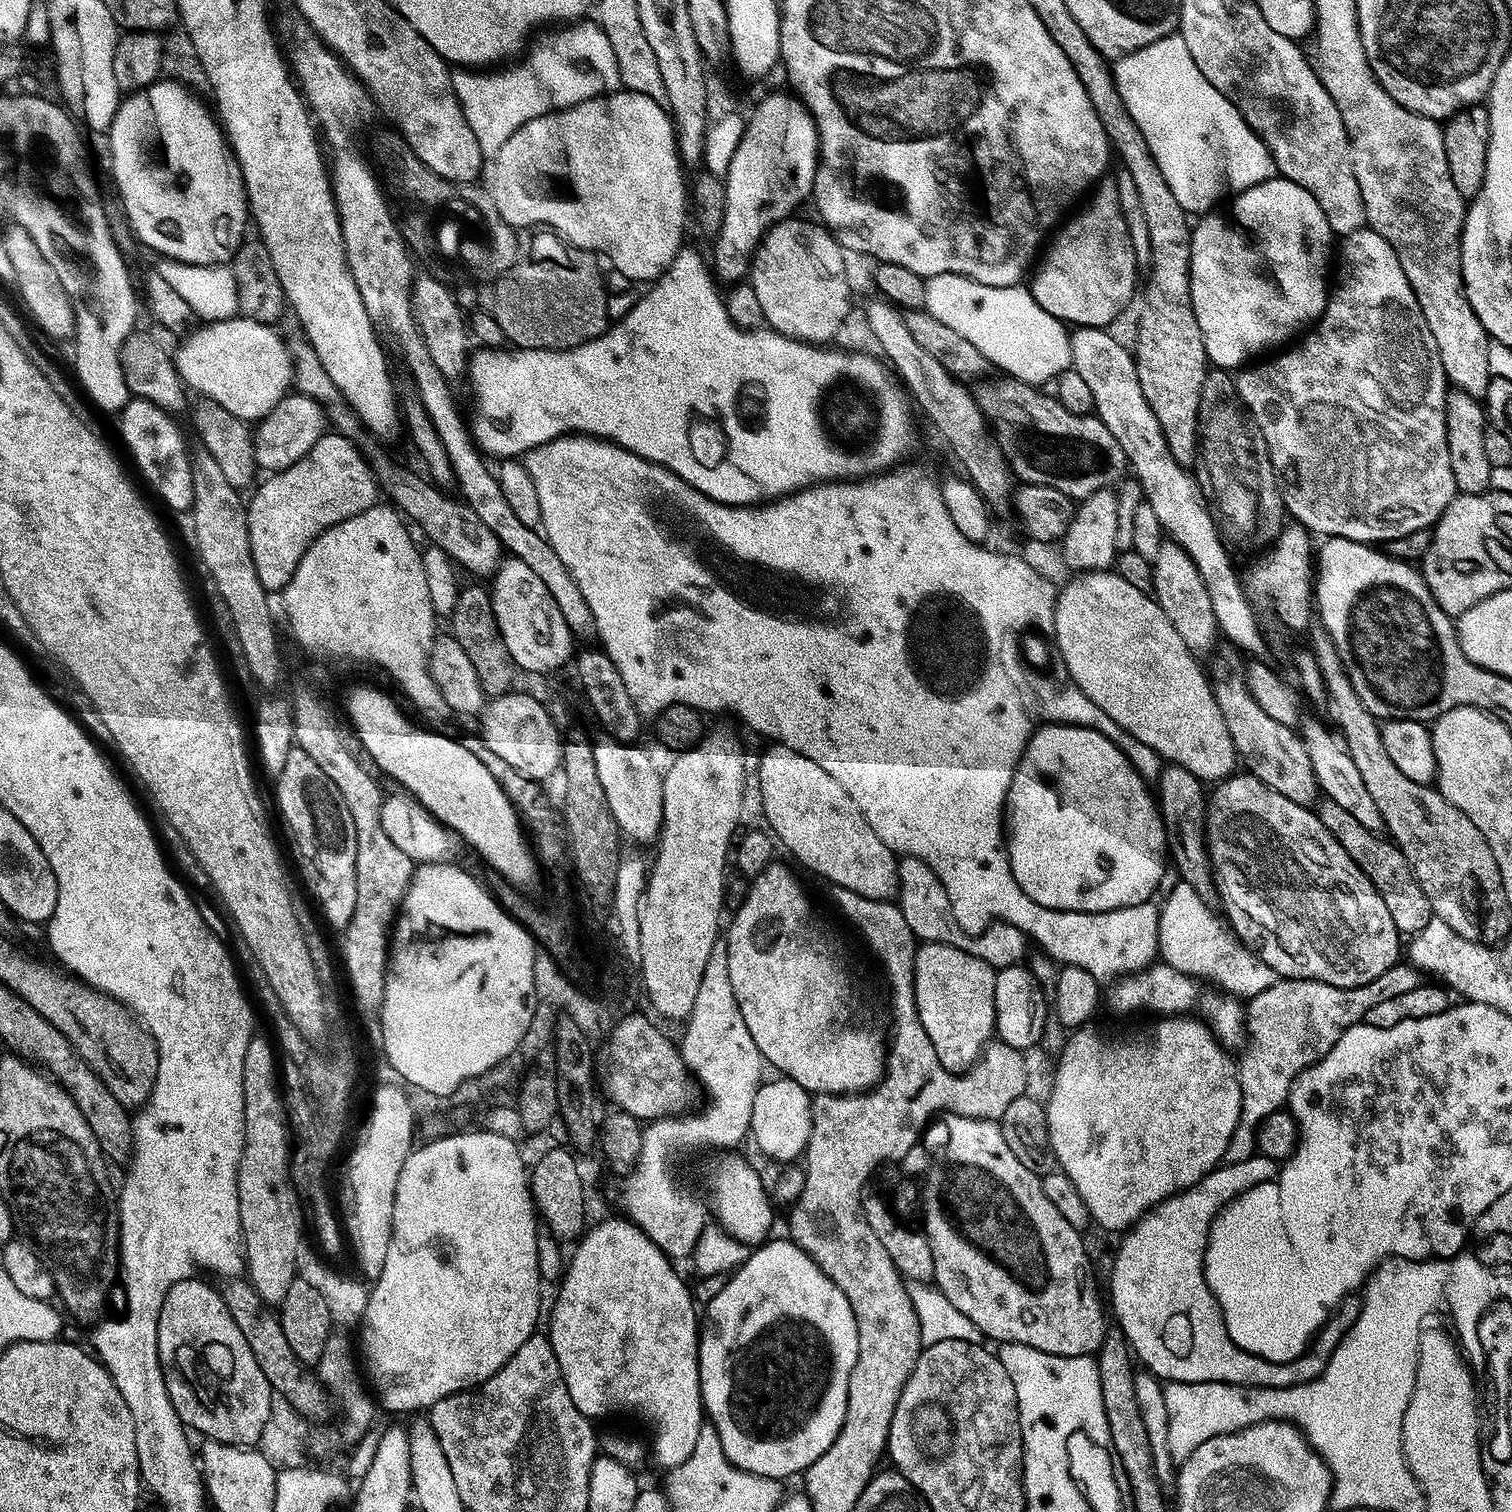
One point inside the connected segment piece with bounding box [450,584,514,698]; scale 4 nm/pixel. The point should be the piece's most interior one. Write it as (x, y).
(473, 625)

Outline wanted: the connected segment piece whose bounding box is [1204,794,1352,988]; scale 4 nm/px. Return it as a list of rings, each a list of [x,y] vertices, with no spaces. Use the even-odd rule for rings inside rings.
[[[1209,795],[1206,800],[1204,834],[1208,838],[1208,857],[1212,859],[1212,882],[1216,886],[1218,904],[1224,907],[1223,919],[1227,926],[1235,932],[1236,937],[1255,956],[1262,958],[1262,962],[1266,962],[1266,966],[1270,966],[1276,972],[1277,977],[1290,980],[1317,980],[1336,988],[1336,976],[1344,976],[1344,932],[1352,932],[1352,920],[1348,920],[1348,916],[1344,916],[1344,908],[1340,908],[1340,900],[1336,900],[1336,892],[1332,892],[1332,888],[1328,888],[1328,884],[1324,884],[1324,880],[1320,880],[1320,876],[1312,876],[1312,872],[1308,872],[1308,868],[1304,868],[1304,860],[1300,860],[1300,856],[1292,854],[1292,848],[1286,847],[1282,842],[1280,832],[1276,832],[1276,828],[1272,828],[1272,824],[1268,824],[1268,816],[1264,816],[1264,812],[1256,812],[1256,808],[1232,808],[1230,802],[1224,801],[1224,796]],[[1304,964],[1308,964],[1308,968],[1320,968],[1320,972],[1300,972],[1300,968],[1304,968]]]

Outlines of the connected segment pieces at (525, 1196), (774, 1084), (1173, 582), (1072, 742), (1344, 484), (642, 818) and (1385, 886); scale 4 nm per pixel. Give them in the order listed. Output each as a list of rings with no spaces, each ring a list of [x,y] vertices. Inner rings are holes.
[[[461,1130],[452,1133],[451,1136],[442,1136],[439,1140],[430,1140],[421,1143],[421,1148],[419,1145],[415,1150],[409,1152],[408,1157],[404,1160],[402,1170],[400,1171],[398,1186],[396,1187],[394,1214],[392,1215],[390,1250],[386,1253],[386,1266],[383,1266],[381,1276],[371,1285],[368,1294],[368,1304],[364,1307],[364,1313],[362,1315],[362,1323],[364,1322],[364,1356],[368,1359],[368,1376],[372,1379],[373,1386],[376,1387],[377,1393],[375,1392],[375,1395],[378,1397],[379,1407],[381,1409],[384,1407],[388,1412],[412,1412],[411,1414],[416,1414],[421,1411],[419,1408],[424,1408],[423,1410],[431,1409],[434,1402],[438,1402],[450,1394],[471,1390],[483,1384],[485,1380],[490,1379],[492,1375],[512,1357],[514,1350],[518,1350],[518,1346],[522,1346],[522,1342],[526,1342],[526,1338],[532,1336],[537,1331],[536,1319],[540,1316],[540,1286],[542,1286],[542,1279],[539,1272],[538,1242],[536,1241],[538,1213],[532,1198],[530,1176],[526,1171],[526,1164],[524,1168],[523,1162],[520,1161],[519,1154],[516,1153],[516,1147],[518,1147],[517,1141],[503,1137],[502,1134],[496,1134],[492,1131],[479,1131],[480,1132],[467,1132],[467,1130]]]
[[[776,1078],[761,1083],[752,1099],[750,1117],[750,1140],[764,1156],[772,1160],[792,1160],[801,1155],[808,1146],[812,1133],[812,1110],[814,1107],[811,1095],[801,1084],[787,1078]]]
[[[1156,558],[1152,564],[1152,588],[1154,599],[1160,608],[1170,618],[1174,630],[1186,642],[1188,649],[1193,654],[1200,652],[1211,653],[1212,639],[1218,636],[1214,610],[1210,604],[1210,594],[1206,590],[1206,582],[1202,582],[1202,574],[1194,566],[1192,560],[1179,558],[1180,560],[1160,560]]]
[[[1051,722],[1040,727],[1037,727],[1032,737],[1028,739],[1028,745],[1024,748],[1014,778],[1008,787],[1006,801],[1006,847],[1008,861],[1018,886],[1022,886],[1022,890],[1030,894],[1030,898],[1034,898],[1038,906],[1046,906],[1063,912],[1109,912],[1149,903],[1157,895],[1156,887],[1166,867],[1166,857],[1169,855],[1168,835],[1164,832],[1164,823],[1160,817],[1157,801],[1152,792],[1148,793],[1149,785],[1136,773],[1134,766],[1128,760],[1128,755],[1098,730],[1081,728],[1079,724]]]
[[[1365,226],[1343,237],[1339,244],[1340,269],[1337,272],[1335,269],[1334,287],[1331,289],[1328,305],[1315,325],[1316,332],[1310,333],[1304,344],[1293,343],[1289,352],[1284,352],[1265,364],[1253,363],[1237,371],[1234,379],[1240,400],[1262,430],[1262,438],[1266,438],[1268,453],[1276,471],[1276,478],[1280,482],[1283,503],[1292,511],[1291,519],[1307,528],[1310,533],[1320,535],[1320,538],[1341,536],[1347,540],[1357,540],[1360,544],[1371,545],[1373,542],[1380,542],[1376,540],[1389,542],[1402,539],[1412,531],[1431,529],[1446,510],[1448,503],[1458,495],[1450,468],[1450,451],[1447,450],[1446,404],[1450,385],[1442,366],[1438,342],[1434,342],[1434,334],[1430,334],[1426,314],[1422,306],[1418,306],[1418,298],[1390,241]]]
[[[613,738],[595,741],[592,744],[594,770],[598,770],[598,779],[602,782],[602,791],[610,806],[617,829],[640,844],[651,845],[660,835],[662,814],[662,772],[656,769],[652,756],[635,743],[621,743]]]
[[[1331,802],[1322,804],[1319,805],[1318,815],[1326,830],[1334,834],[1342,850],[1350,854],[1350,858],[1364,871],[1366,878],[1370,878],[1376,892],[1382,894],[1382,902],[1386,902],[1386,910],[1390,910],[1390,918],[1394,918],[1394,926],[1398,931],[1408,938],[1415,936],[1422,930],[1422,926],[1429,924],[1434,917],[1426,894],[1422,894],[1422,886],[1418,886],[1410,870],[1410,862],[1406,862],[1406,858],[1391,839],[1379,840],[1380,836],[1375,831],[1366,829],[1353,815],[1342,810],[1342,807]]]

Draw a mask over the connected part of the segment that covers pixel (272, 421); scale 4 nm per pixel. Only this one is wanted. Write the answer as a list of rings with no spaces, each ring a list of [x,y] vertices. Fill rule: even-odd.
[[[289,394],[284,396],[280,399],[278,404],[264,416],[263,420],[255,425],[252,446],[254,448],[254,458],[256,459],[257,469],[263,470],[268,474],[283,472],[284,469],[289,468],[291,464],[296,462],[298,458],[305,456],[310,450],[310,446],[314,446],[314,442],[316,442],[320,436],[325,435],[328,427],[329,419],[325,409],[322,407],[321,401],[301,394]]]

